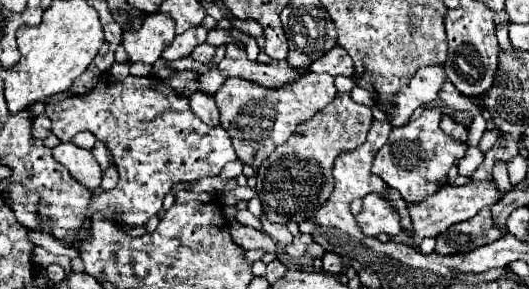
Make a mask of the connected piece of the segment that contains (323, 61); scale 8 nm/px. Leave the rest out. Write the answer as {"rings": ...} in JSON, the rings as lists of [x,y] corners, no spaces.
{"rings":[[[333,47],[331,51],[327,51],[321,59],[313,61],[313,65],[309,67],[309,71],[315,73],[329,73],[329,75],[345,75],[351,77],[353,73],[353,61],[347,55],[347,51],[343,51],[343,47]]]}

